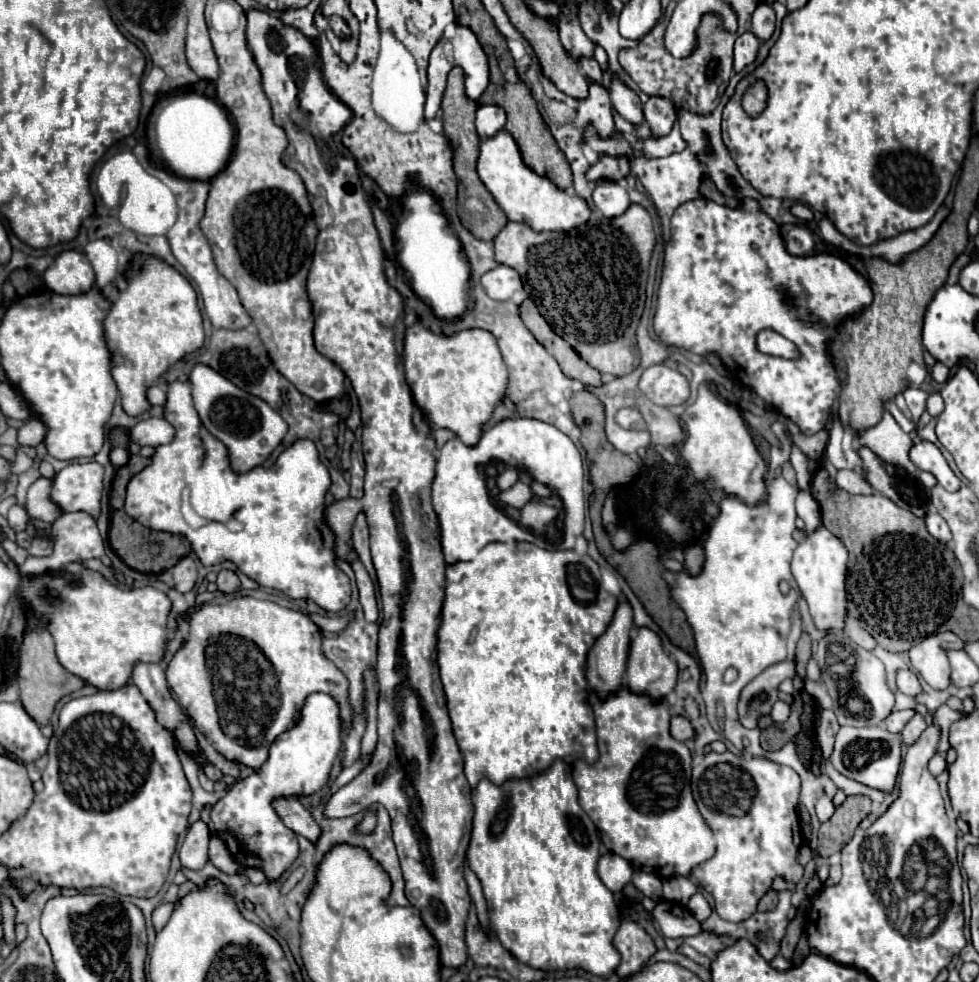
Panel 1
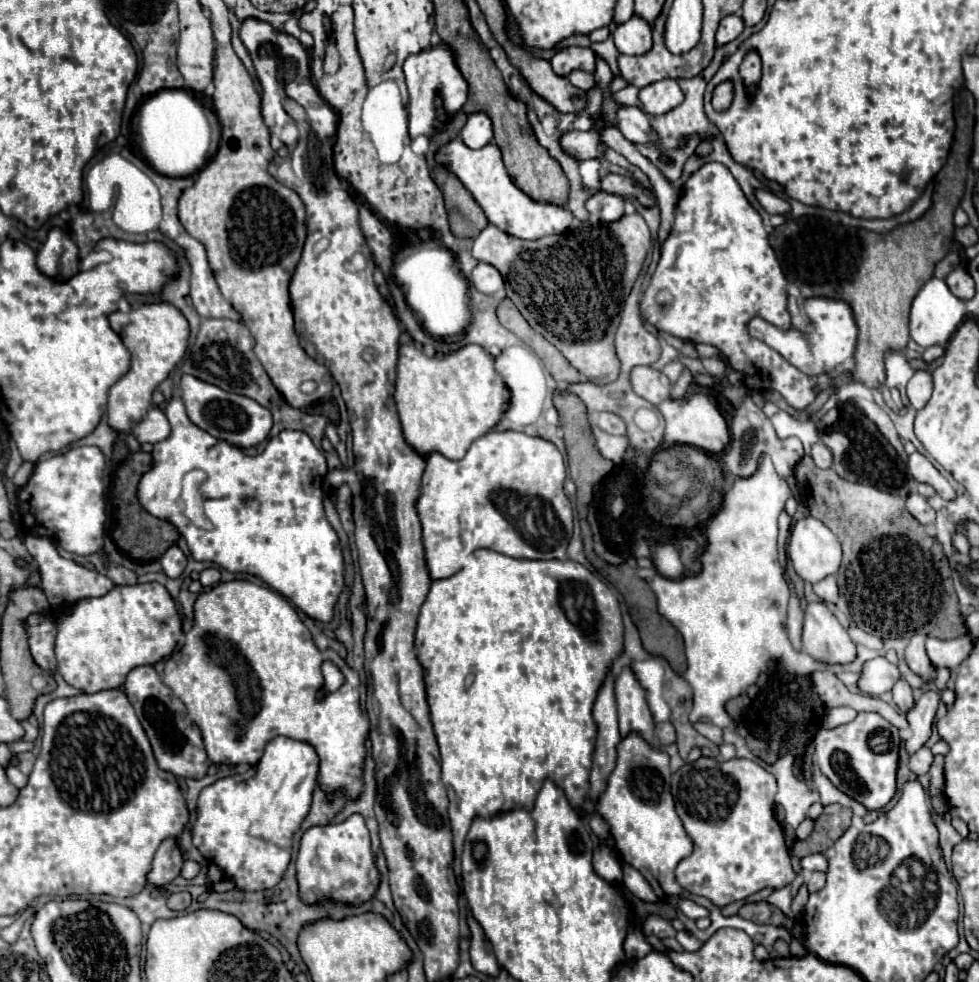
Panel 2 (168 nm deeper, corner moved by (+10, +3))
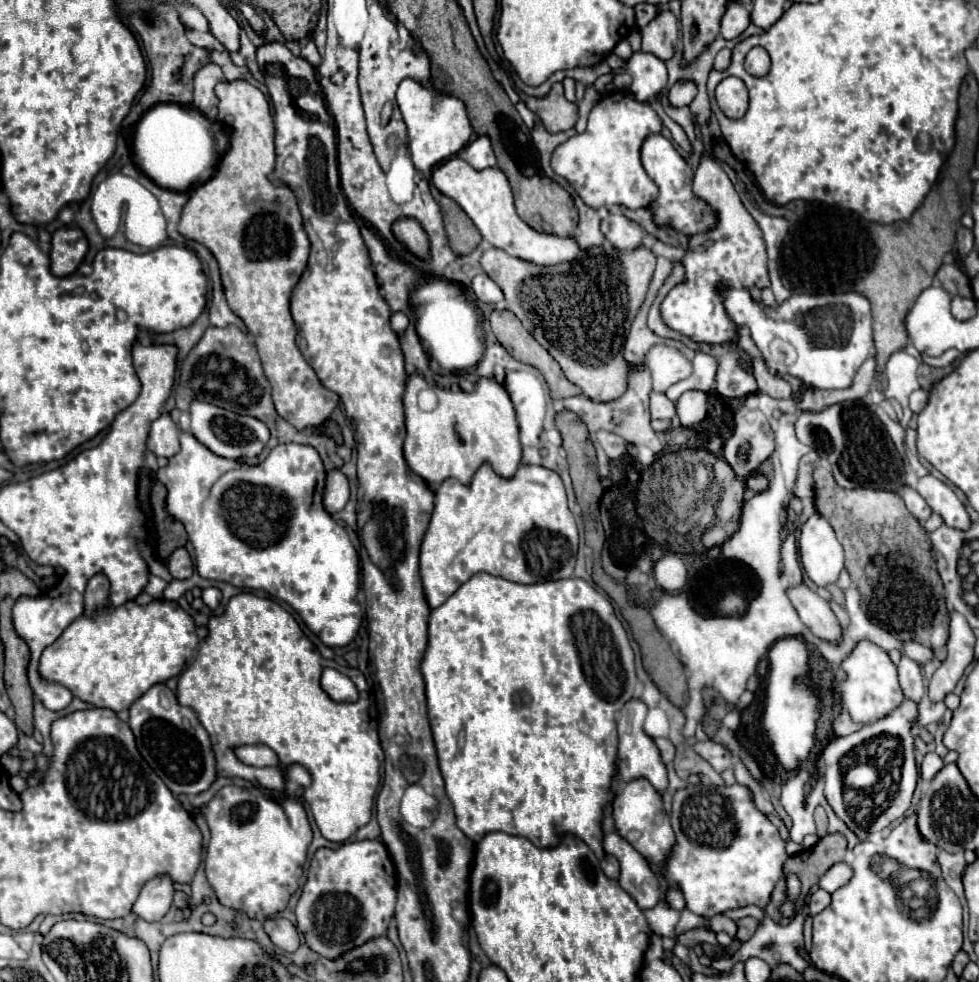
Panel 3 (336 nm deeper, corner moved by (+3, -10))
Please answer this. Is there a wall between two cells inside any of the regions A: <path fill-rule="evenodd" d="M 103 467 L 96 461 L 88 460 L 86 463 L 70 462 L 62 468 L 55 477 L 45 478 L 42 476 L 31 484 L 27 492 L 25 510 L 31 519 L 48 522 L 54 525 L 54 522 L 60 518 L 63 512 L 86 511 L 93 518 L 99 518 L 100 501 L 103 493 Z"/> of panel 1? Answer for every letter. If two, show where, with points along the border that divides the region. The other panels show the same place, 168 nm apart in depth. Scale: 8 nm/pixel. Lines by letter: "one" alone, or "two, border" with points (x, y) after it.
A: two, border (53, 479), (51, 499), (63, 511)

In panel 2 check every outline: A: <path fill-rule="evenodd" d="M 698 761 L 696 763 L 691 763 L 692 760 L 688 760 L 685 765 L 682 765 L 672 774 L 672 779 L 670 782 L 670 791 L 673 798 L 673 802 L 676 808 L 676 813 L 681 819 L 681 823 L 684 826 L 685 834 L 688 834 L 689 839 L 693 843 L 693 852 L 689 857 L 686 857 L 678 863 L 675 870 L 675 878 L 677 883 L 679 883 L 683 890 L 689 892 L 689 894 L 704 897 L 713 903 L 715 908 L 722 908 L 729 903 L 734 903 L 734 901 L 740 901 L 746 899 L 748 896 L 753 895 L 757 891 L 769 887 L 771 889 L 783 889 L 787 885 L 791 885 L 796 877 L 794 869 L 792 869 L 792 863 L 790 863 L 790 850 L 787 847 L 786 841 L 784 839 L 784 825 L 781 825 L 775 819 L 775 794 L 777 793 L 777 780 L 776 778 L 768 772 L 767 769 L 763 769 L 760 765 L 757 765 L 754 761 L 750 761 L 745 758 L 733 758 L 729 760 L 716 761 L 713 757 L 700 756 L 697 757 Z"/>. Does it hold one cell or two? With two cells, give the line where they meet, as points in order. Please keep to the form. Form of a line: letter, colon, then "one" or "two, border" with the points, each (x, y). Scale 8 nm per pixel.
A: one

